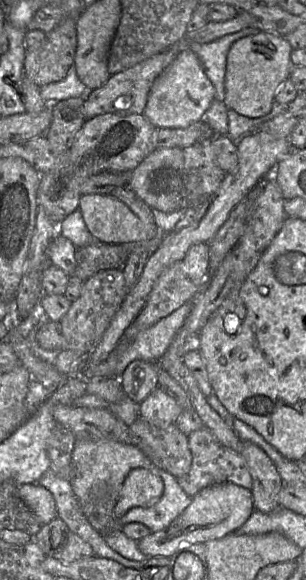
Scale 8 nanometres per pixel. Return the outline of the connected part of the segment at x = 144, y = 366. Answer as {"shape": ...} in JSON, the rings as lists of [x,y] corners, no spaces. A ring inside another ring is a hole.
{"shape":[[[135,360],[121,375],[124,391],[137,403],[142,402],[158,388],[160,364],[158,361]]]}

